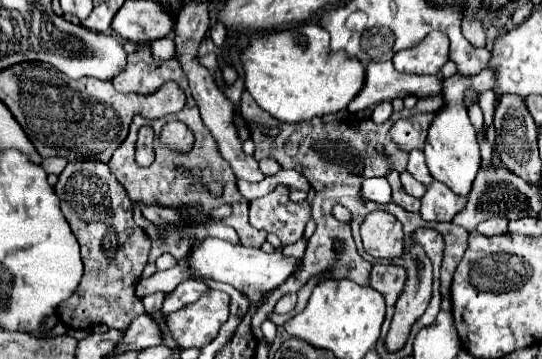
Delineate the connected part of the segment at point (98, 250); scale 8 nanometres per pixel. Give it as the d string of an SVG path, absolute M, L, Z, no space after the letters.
M99 160L69 162L59 174L55 194L61 200L61 210L81 244L81 258L85 266L79 290L59 306L59 320L73 330L89 330L97 324L127 330L129 322L145 312L143 302L133 292L133 282L141 276L151 240L133 220L133 200L111 174L109 166Z

